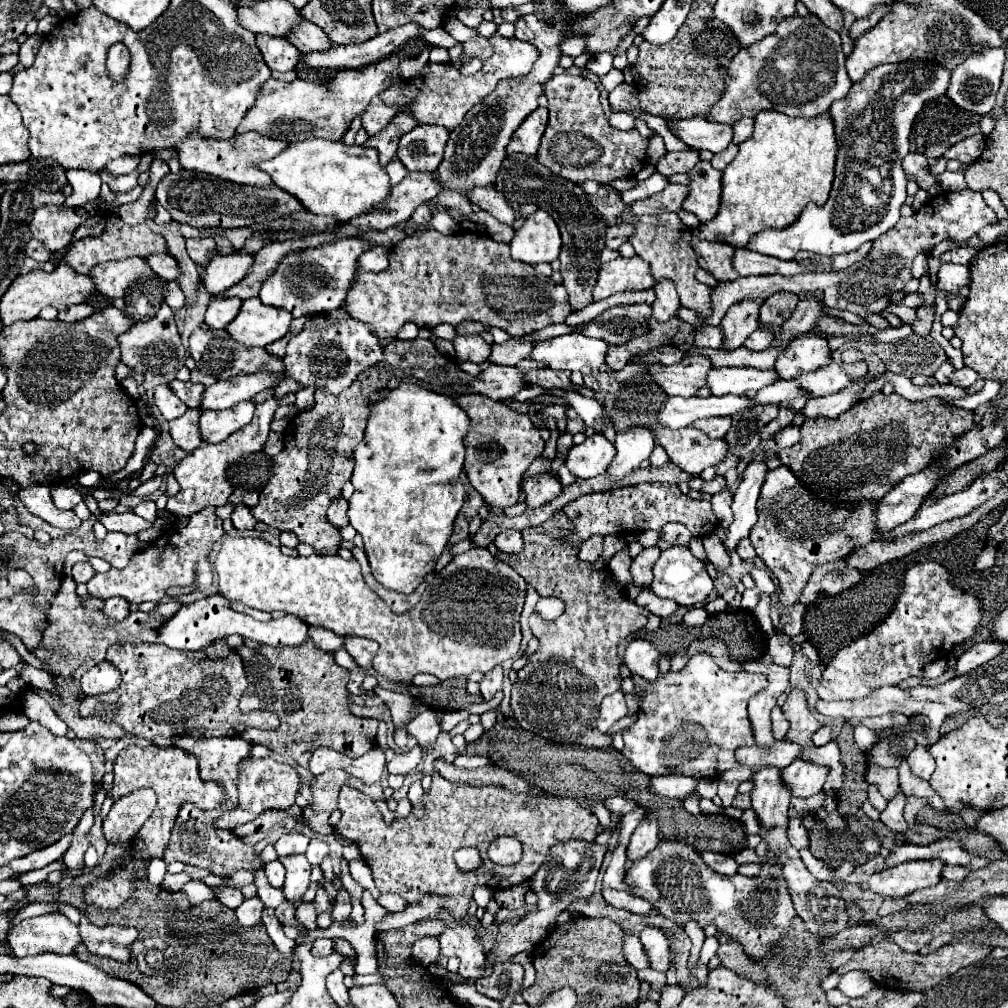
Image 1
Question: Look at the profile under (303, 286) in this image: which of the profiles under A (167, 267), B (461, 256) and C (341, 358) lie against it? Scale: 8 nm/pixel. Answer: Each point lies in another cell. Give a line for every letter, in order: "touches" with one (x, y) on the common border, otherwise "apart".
A: apart
B: touches (349, 290)
C: touches (326, 311)

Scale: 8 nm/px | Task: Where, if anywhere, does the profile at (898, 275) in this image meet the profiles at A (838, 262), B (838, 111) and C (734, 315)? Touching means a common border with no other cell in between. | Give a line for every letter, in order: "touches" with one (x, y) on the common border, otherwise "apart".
A: touches (855, 262)
B: touches (886, 231)
C: touches (736, 303)

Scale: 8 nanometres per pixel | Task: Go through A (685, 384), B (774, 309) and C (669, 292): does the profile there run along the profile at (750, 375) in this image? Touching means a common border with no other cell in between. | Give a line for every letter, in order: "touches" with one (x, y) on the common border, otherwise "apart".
A: touches (706, 375)
B: apart
C: apart

